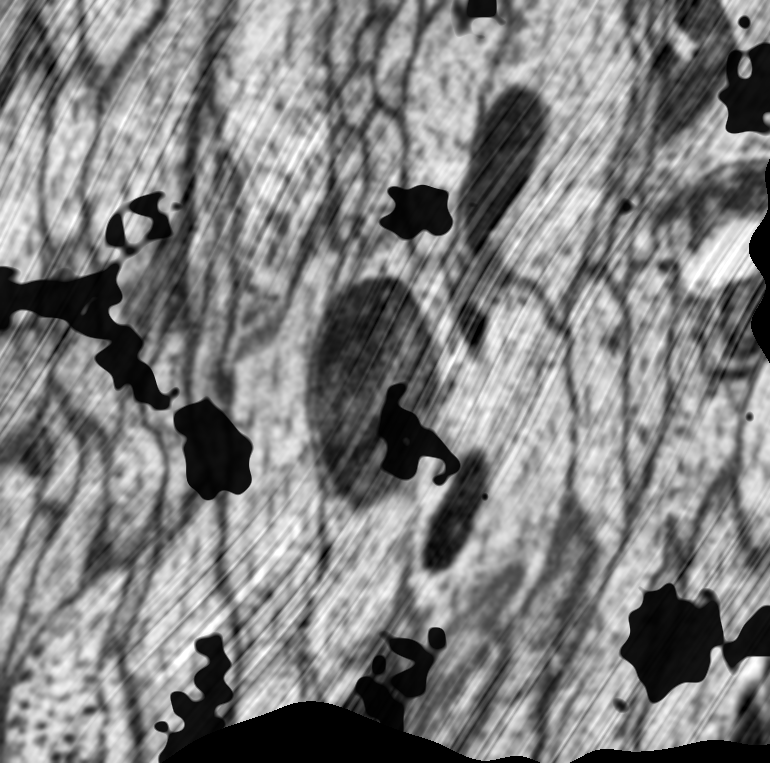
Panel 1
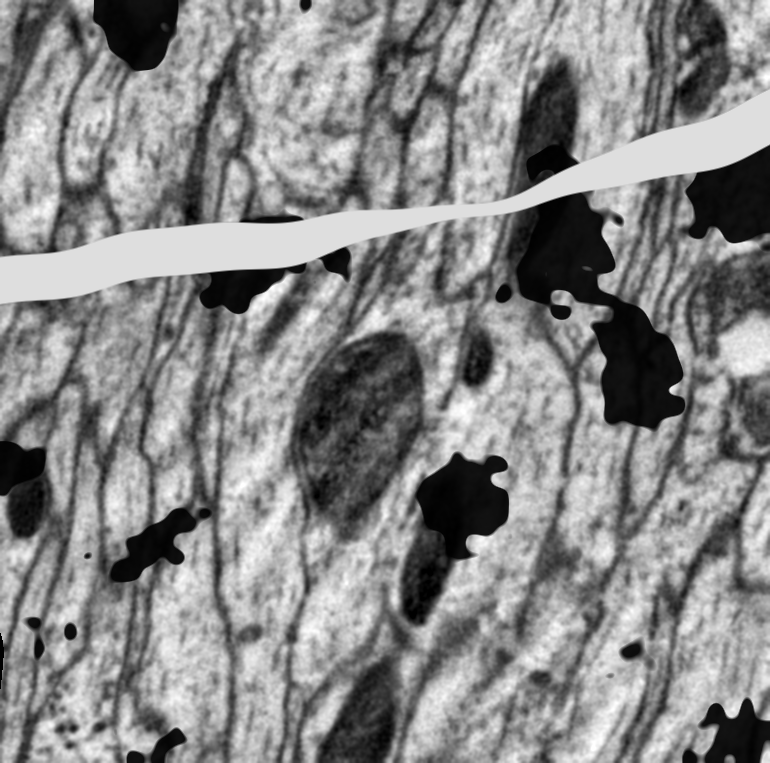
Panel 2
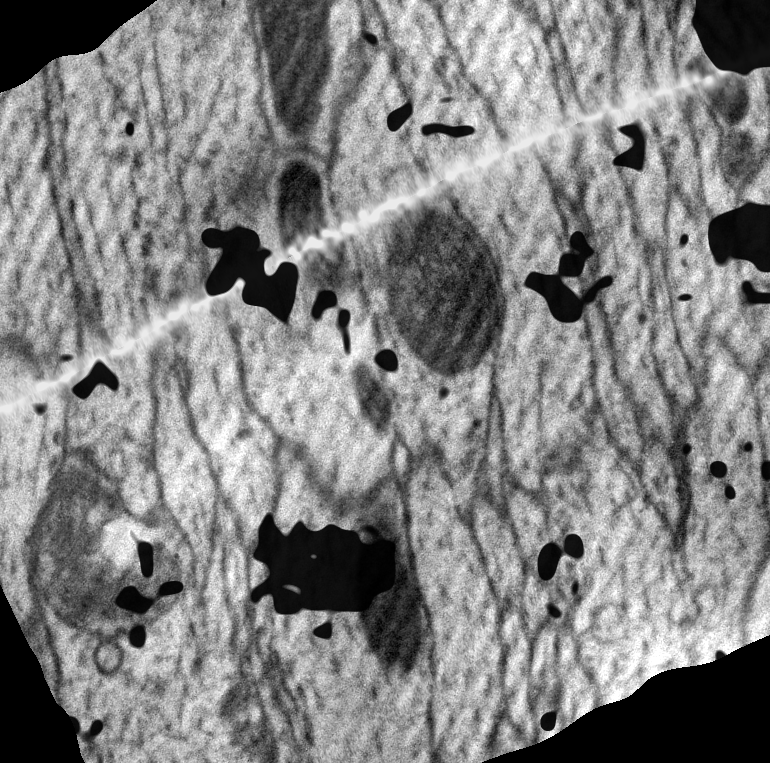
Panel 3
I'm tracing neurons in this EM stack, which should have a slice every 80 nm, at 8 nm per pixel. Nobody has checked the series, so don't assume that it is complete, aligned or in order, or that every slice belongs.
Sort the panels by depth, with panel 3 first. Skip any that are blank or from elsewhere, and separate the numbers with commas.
3, 2, 1

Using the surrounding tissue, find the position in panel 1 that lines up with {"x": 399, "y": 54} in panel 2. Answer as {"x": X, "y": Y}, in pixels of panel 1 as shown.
{"x": 349, "y": 44}

